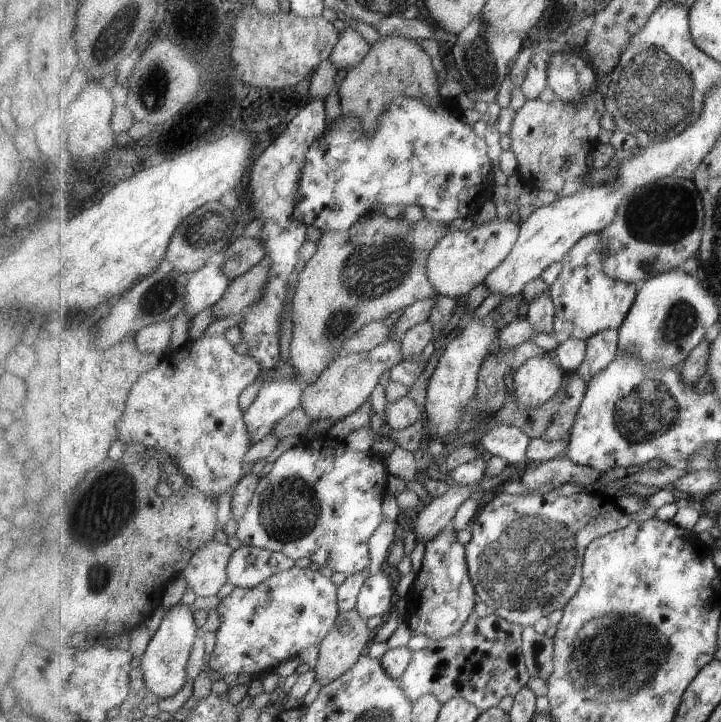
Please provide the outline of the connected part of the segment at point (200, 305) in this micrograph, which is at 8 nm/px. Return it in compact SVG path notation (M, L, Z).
M207 263L191 274L185 295L185 314L197 316L199 312L219 303L232 280L225 276L222 267Z

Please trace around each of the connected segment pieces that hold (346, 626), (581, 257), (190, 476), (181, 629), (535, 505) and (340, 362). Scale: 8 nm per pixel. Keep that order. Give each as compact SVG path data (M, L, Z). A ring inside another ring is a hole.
M357 609L340 612L340 618L337 619L336 627L320 644L317 663L314 667L317 682L324 687L327 684L331 684L331 682L335 682L337 678L341 678L345 672L349 672L359 662L361 656L367 653L373 637L374 632L369 630L367 620L365 620L364 616L361 616L360 612L357 612Z
M601 233L588 234L562 260L562 270L547 288L556 308L555 337L559 344L572 338L589 340L605 330L619 330L633 304L638 284L625 284L605 274L605 239Z
M202 335L178 351L162 356L158 365L132 386L126 414L119 422L119 439L129 444L141 442L148 450L169 452L187 481L209 496L218 498L226 491L233 492L245 478L243 456L253 444L239 406L239 396L262 374L261 364L252 356L239 354L224 335Z
M179 602L170 607L156 633L152 636L139 666L142 669L147 690L153 692L159 700L175 696L188 683L187 662L191 656L191 648L195 646L199 627L195 609Z
M593 489L581 490L579 493L568 496L561 496L561 494L557 494L554 490L543 494L527 494L526 496L497 492L495 497L484 506L483 511L479 512L479 515L469 529L471 533L470 541L465 544L465 548L467 549L465 558L468 560L469 574L472 576L473 584L476 585L479 600L483 600L487 606L491 606L505 620L524 626L524 628L532 627L539 618L549 616L555 610L564 609L571 602L575 594L577 594L578 590L582 588L582 584L584 583L584 554L589 544L597 540L597 538L629 526L632 521L631 518L632 516L619 509L610 497L598 493Z
M389 340L369 352L337 356L315 382L304 385L301 408L312 420L330 418L338 423L351 416L363 404L367 404L375 389L380 386L381 376L405 359L402 344L403 341Z

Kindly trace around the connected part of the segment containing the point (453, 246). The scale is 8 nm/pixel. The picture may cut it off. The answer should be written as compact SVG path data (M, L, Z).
M488 213L482 215L469 231L450 232L432 250L428 260L428 276L438 295L465 300L471 291L485 282L489 274L508 258L521 231L521 223L511 219L498 220Z

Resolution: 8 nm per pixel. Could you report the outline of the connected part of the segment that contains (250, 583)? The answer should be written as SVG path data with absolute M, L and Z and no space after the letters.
M242 545L233 551L229 561L228 582L235 587L250 589L293 567L295 560L285 553Z

